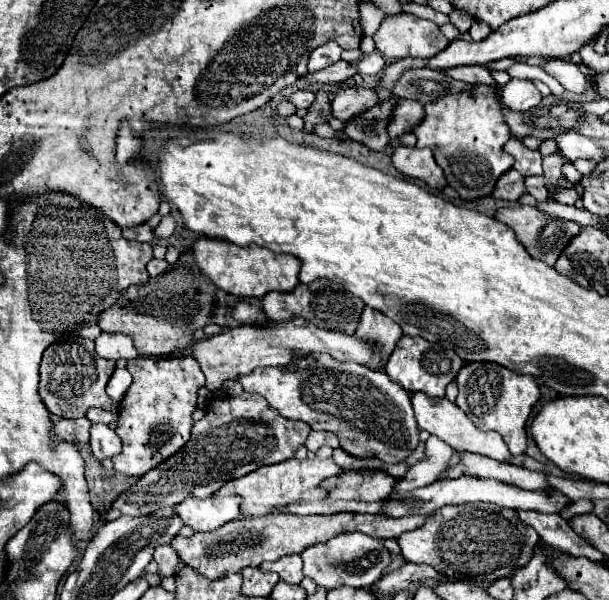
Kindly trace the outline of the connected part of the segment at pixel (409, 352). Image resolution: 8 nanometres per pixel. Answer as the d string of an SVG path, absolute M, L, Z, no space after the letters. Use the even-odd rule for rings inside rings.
M401 336L385 366L385 372L393 382L401 384L407 392L425 392L431 398L443 398L447 384L455 380L463 364L465 362L453 350L447 350L441 344L431 344L419 336L417 338Z

